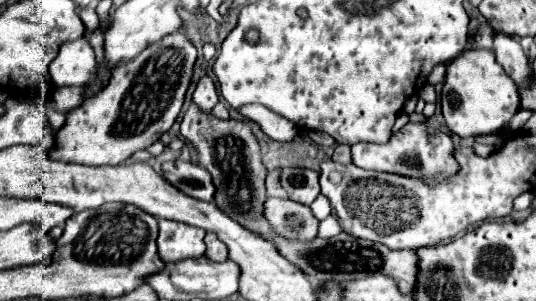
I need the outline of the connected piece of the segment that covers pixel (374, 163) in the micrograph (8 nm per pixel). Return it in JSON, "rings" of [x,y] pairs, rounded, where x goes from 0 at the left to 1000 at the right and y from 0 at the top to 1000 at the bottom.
{"rings":[[[787,405],[757,412],[746,439],[731,445],[731,458],[720,478],[687,478],[687,472],[660,478],[657,538],[683,565],[716,565],[716,571],[739,571],[739,578],[754,578],[754,585],[784,585],[784,591],[799,598],[802,611],[813,611],[821,598],[843,585],[854,558],[854,538],[847,532],[843,458]]]}

